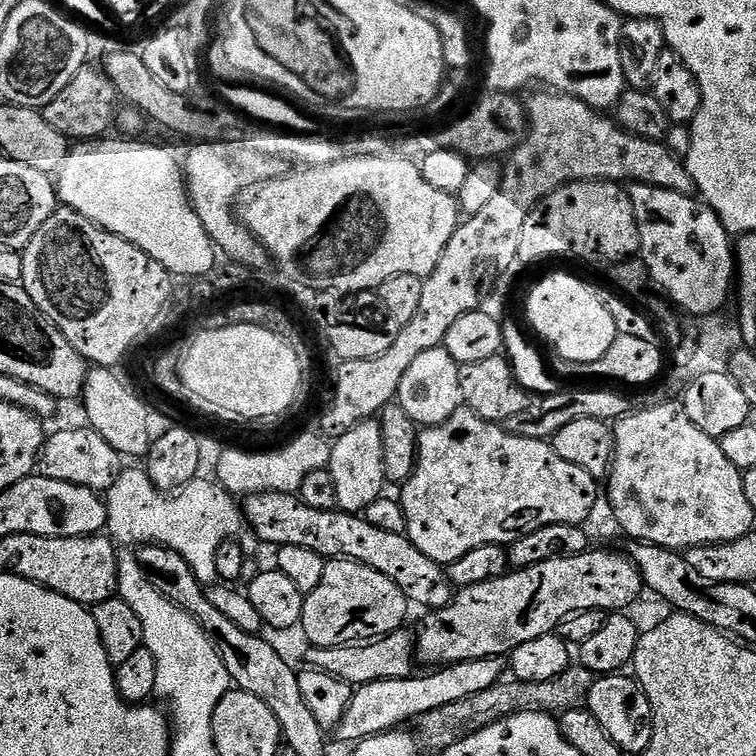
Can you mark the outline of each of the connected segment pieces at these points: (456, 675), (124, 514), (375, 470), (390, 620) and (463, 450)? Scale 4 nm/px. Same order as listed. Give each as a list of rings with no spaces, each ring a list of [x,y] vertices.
[[[491,656],[440,666],[429,672],[432,672],[429,676],[413,674],[407,680],[383,680],[359,685],[352,693],[352,701],[342,718],[338,735],[344,740],[359,742],[371,736],[381,736],[383,732],[403,729],[407,720],[419,721],[421,716],[430,714],[430,710],[438,710],[438,706],[450,706],[450,702],[462,702],[462,698],[470,698],[470,694],[490,690],[490,686],[505,679],[506,664],[501,657]]]
[[[123,469],[114,486],[106,494],[106,514],[108,515],[106,532],[117,545],[120,546],[155,546],[168,548],[186,558],[186,562],[194,570],[201,584],[212,586],[217,583],[216,555],[218,548],[227,540],[238,537],[245,557],[252,558],[256,551],[262,548],[259,538],[246,526],[241,505],[234,502],[233,498],[218,484],[199,476],[188,483],[175,496],[160,493],[153,486],[145,469]]]
[[[367,420],[354,430],[335,437],[331,445],[332,453],[326,469],[333,476],[336,507],[342,512],[363,514],[370,502],[385,495],[384,455],[382,454],[382,430],[376,420]]]
[[[328,560],[318,590],[304,598],[300,628],[314,648],[359,644],[405,627],[408,611],[408,600],[386,574],[378,574],[378,570],[370,570],[370,566],[353,560]]]
[[[461,406],[446,423],[425,427],[419,433],[416,446],[416,469],[413,470],[412,477],[399,489],[398,499],[406,514],[408,540],[414,542],[414,546],[418,546],[418,550],[422,550],[422,554],[426,554],[426,558],[447,566],[458,562],[458,558],[470,554],[470,550],[478,550],[478,546],[486,546],[487,544],[511,546],[516,544],[522,538],[526,538],[526,534],[534,534],[534,530],[542,530],[542,526],[550,526],[551,524],[587,525],[589,523],[587,520],[591,518],[592,511],[596,508],[596,488],[598,488],[597,480],[589,472],[582,470],[582,466],[574,466],[574,462],[566,462],[566,458],[558,458],[558,454],[552,449],[549,441],[518,438],[507,432],[499,423],[483,420],[467,406]]]

